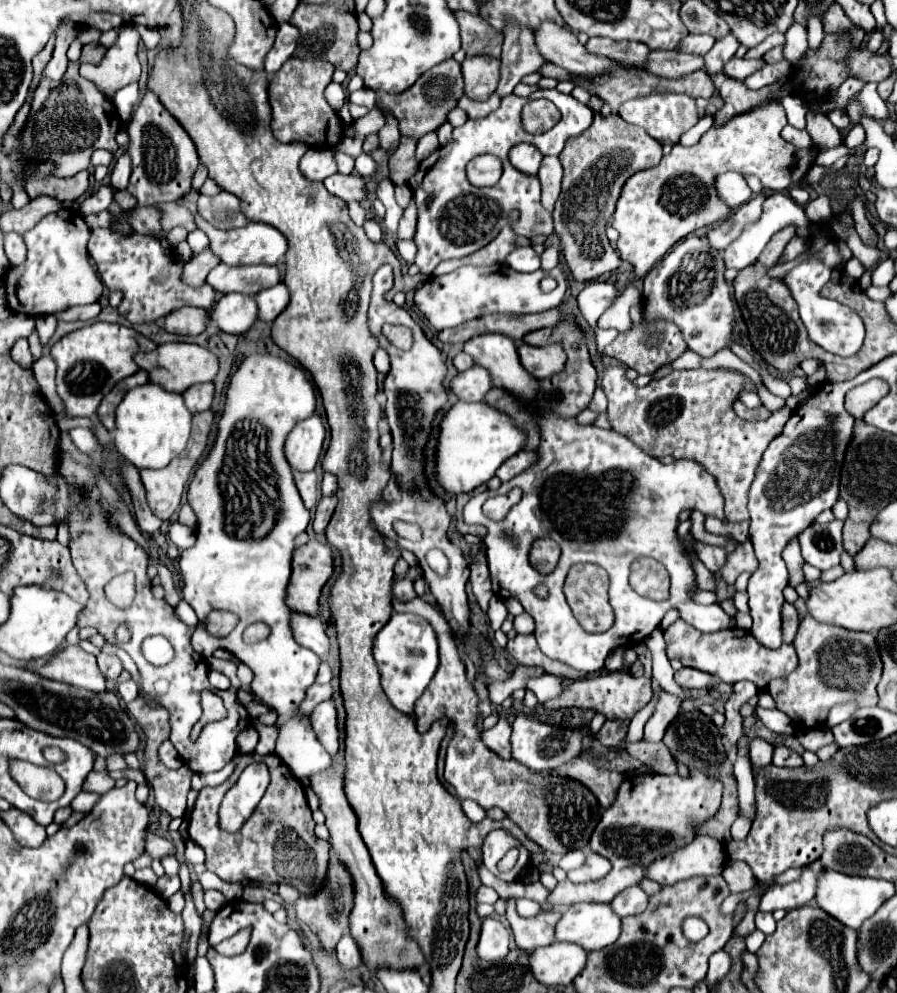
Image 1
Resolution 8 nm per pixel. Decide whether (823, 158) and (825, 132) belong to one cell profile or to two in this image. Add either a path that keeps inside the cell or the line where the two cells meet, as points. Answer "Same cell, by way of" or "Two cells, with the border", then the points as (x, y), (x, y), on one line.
Two cells, with the border (818, 150), (827, 150), (835, 148), (842, 145), (842, 143)

